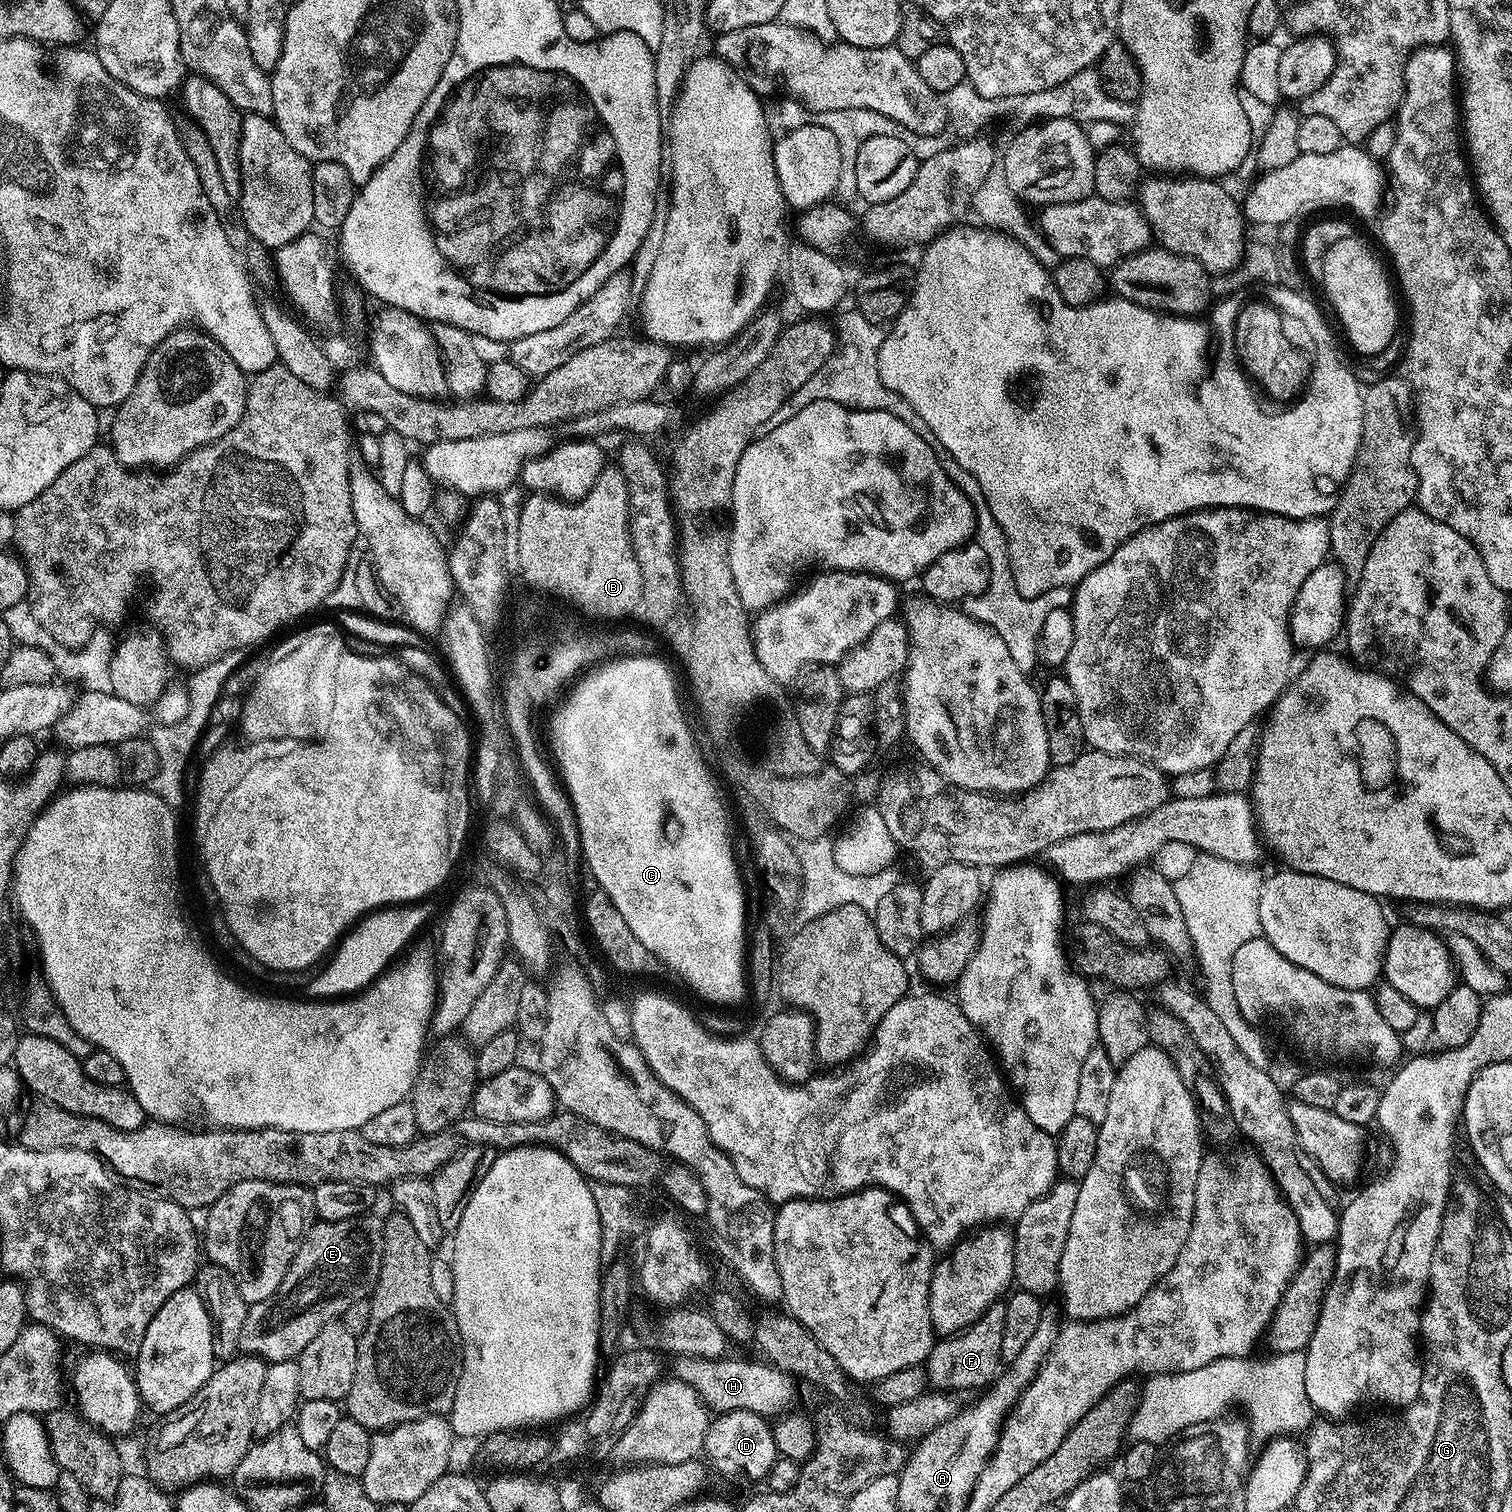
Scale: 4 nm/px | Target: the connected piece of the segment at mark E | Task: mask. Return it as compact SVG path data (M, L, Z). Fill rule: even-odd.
M365 1214L346 1218L342 1222L320 1220L313 1223L304 1233L299 1248L282 1278L282 1286L270 1298L251 1305L242 1326L240 1347L249 1356L258 1356L268 1364L283 1360L296 1360L306 1350L306 1345L332 1320L340 1320L354 1302L371 1297L382 1266L384 1253L384 1220Z

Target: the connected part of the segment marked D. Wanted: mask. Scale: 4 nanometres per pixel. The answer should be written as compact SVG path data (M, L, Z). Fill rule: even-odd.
M738 1410L717 1415L706 1430L703 1459L713 1464L724 1476L744 1476L748 1480L763 1481L770 1466L778 1458L769 1421L757 1412Z

